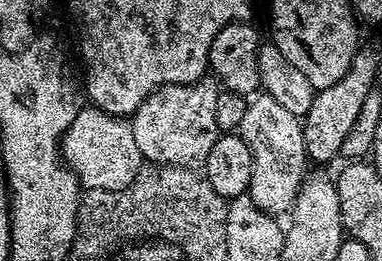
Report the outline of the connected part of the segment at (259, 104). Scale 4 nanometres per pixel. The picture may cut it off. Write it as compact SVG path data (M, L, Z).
M257 93L249 99L239 134L250 147L251 157L254 158L247 195L256 206L277 210L281 216L291 212L301 183L307 176L305 163L307 164L309 155L304 145L302 120L284 105L279 105L275 97Z

